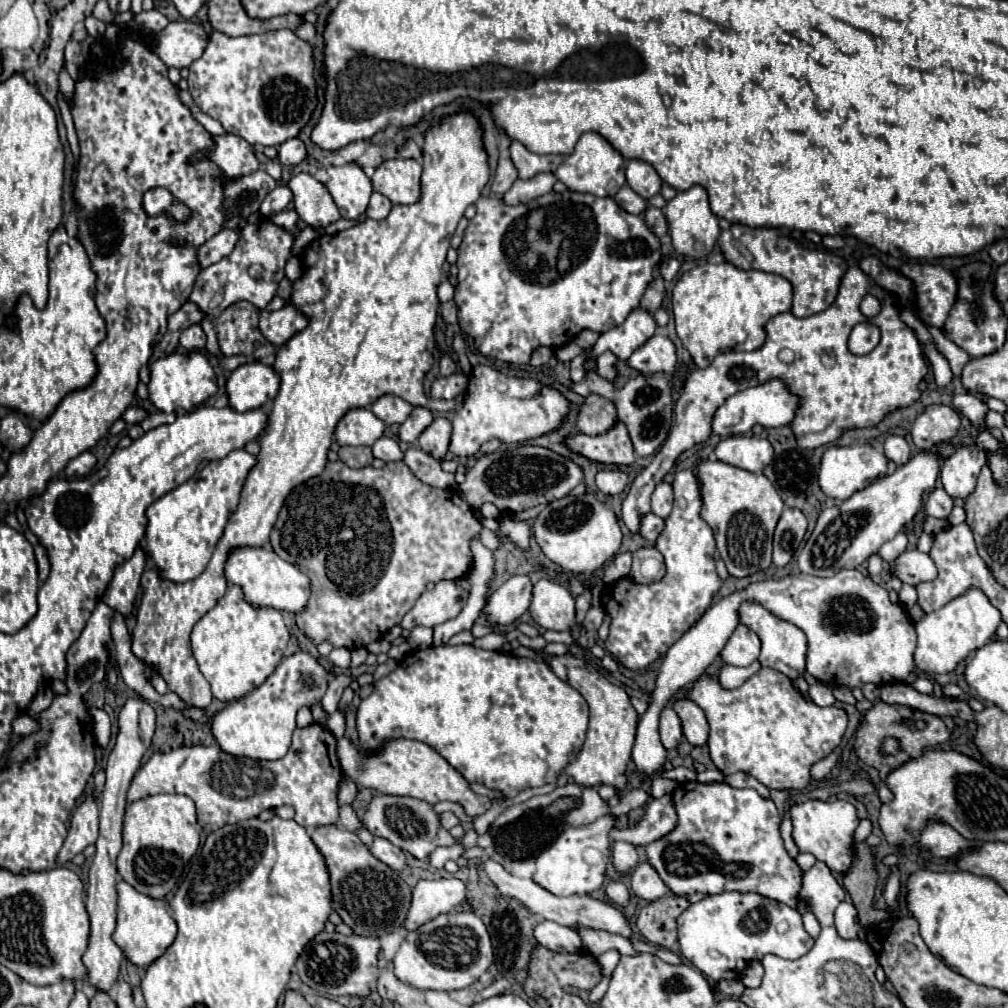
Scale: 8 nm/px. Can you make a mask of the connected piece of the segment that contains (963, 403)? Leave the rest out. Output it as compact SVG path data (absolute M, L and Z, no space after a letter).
M969 392L955 394L953 396L953 408L959 410L965 418L969 418L969 422L971 422L971 436L973 438L977 438L985 430L985 416L987 416L989 408L987 408L987 404L983 400L975 398Z

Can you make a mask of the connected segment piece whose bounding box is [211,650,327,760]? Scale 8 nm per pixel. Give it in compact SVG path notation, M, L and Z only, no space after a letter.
M295 652L285 658L281 666L251 694L231 702L213 716L211 734L219 748L233 756L253 760L279 760L291 746L291 732L295 730L295 714L301 706L313 706L327 690L325 668L309 654Z

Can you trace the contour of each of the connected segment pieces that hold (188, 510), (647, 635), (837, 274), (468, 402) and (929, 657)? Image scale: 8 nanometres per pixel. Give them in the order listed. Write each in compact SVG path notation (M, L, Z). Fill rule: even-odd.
M233 450L223 460L205 466L201 476L197 472L193 478L163 494L145 510L147 528L143 548L163 580L183 584L205 570L219 538L223 536L223 528L231 512L239 504L239 492L251 464L255 464L255 456L245 450Z
M681 470L675 474L673 480L673 490L675 490L675 502L671 514L665 518L665 528L655 540L655 548L663 554L667 572L659 582L651 584L637 584L631 578L621 578L609 586L603 588L603 608L611 618L609 626L609 638L605 642L605 648L611 652L617 662L621 662L625 668L631 670L641 670L647 668L651 662L657 662L661 656L665 656L667 648L681 638L685 630L689 630L709 608L713 602L713 596L721 588L723 580L715 572L715 538L711 526L701 518L701 494L699 494L699 480L693 470Z
M731 224L729 230L723 230L719 236L719 246L729 262L733 262L737 268L743 270L765 270L773 274L781 274L793 284L793 308L791 312L797 318L805 318L817 312L823 312L835 302L839 284L843 274L847 272L847 264L843 258L821 252L821 250L809 250L801 246L799 242L779 234L771 228L747 228L741 224Z
M475 366L471 376L469 376L469 386L467 386L467 396L463 406L455 412L453 418L453 436L451 436L451 446L449 452L453 452L459 458L469 458L473 456L483 442L499 438L505 444L517 444L525 442L543 434L549 434L553 430L559 430L563 424L563 418L569 414L569 400L555 388L543 386L541 382L533 378L511 378L501 372L497 372L491 366Z
M969 588L965 594L953 598L943 608L927 614L917 628L917 648L915 648L915 664L923 672L931 674L947 674L955 670L955 666L965 660L975 648L987 644L1001 622L1001 612L989 602L989 598L979 588Z

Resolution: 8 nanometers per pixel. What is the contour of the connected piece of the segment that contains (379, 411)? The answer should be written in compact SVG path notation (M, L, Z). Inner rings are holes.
M381 396L373 406L371 406L371 412L383 420L387 426L393 426L393 424L403 424L403 420L411 414L413 406L407 404L403 398L399 396Z

